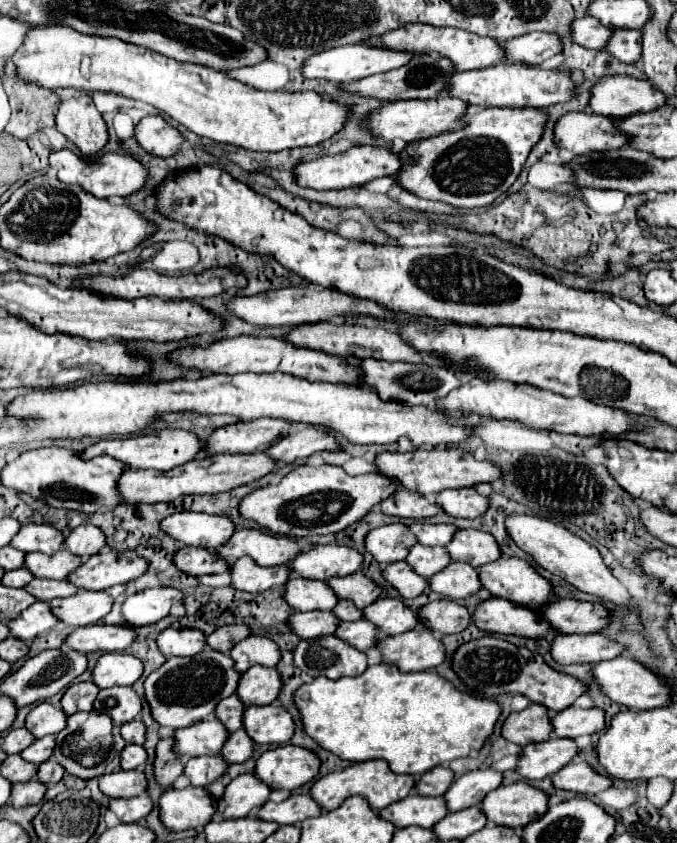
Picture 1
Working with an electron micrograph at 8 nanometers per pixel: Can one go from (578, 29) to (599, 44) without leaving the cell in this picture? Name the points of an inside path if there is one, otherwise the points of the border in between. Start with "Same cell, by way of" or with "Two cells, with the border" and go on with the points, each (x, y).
Same cell, by way of (597, 40)

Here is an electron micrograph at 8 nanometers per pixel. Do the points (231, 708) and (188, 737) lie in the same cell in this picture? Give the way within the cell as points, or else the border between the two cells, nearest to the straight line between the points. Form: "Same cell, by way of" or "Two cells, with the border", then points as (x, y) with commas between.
Two cells, with the border (214, 716), (216, 716), (225, 725), (225, 728), (227, 728), (227, 730), (230, 733)

